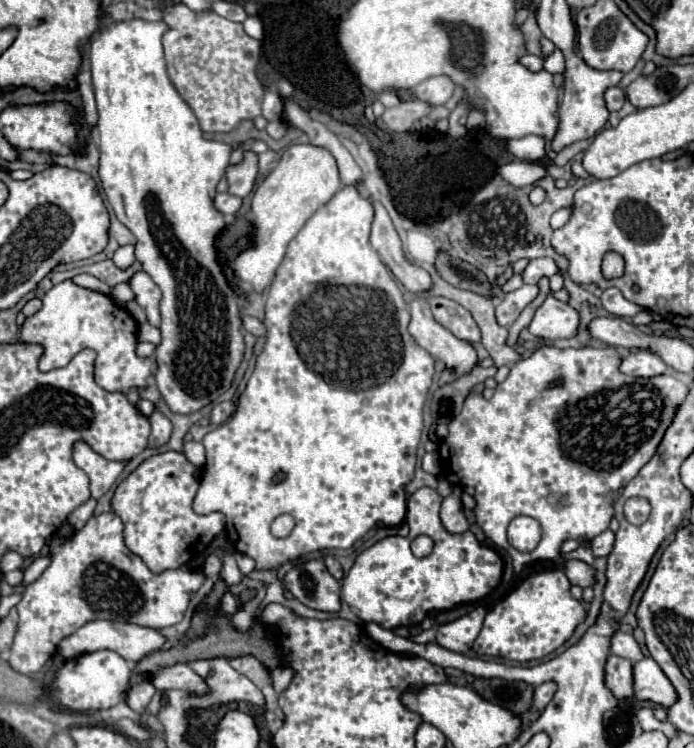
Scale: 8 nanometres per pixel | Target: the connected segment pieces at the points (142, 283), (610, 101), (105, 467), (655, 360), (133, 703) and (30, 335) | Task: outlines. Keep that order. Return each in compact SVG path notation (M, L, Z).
M140 271L132 277L130 287L136 293L138 305L146 311L148 323L154 327L160 327L160 307L158 305L162 299L162 291L158 291L158 285L150 279L150 275Z
M610 87L604 97L606 97L606 107L608 107L608 111L618 111L618 109L622 109L624 99L626 99L626 95L624 95L624 91L622 91L620 87Z
M78 443L78 447L74 447L74 463L90 477L92 497L100 499L120 477L128 461L108 461L102 455L90 451L86 443Z
M632 351L622 361L622 373L632 377L656 377L668 373L668 365L652 351Z
M132 687L132 689L128 691L128 697L126 697L130 709L136 711L138 715L146 713L146 707L148 707L154 691L156 691L154 687Z
M62 281L58 285L54 285L44 297L42 297L42 309L28 317L24 327L20 329L20 339L24 343L40 343L44 345L44 355L40 359L40 369L42 371L50 371L50 369L56 369L56 367L64 367L78 351L82 349L94 349L98 353L96 357L96 369L94 369L94 375L96 375L96 383L100 387L104 387L106 391L122 391L122 393L128 393L130 387L146 387L148 383L148 377L152 375L152 369L154 369L154 359L152 357L138 357L134 353L136 349L136 337L138 337L138 327L136 327L136 321L134 317L128 313L128 309L120 309L112 303L110 297L102 295L102 293L96 293L96 291L90 291L90 289L84 289L84 287L78 287L76 283L72 281Z

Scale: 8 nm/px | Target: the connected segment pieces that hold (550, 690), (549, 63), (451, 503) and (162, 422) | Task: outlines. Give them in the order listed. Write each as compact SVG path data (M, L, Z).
M544 683L544 685L538 685L538 687L534 687L532 711L542 711L542 709L544 709L544 707L550 703L550 699L554 697L554 691L556 691L554 683Z
M556 49L552 55L548 55L546 59L544 59L544 69L548 71L548 73L552 73L552 75L556 75L556 73L564 73L564 55L562 55L562 51L560 49Z
M454 487L452 495L442 501L440 519L442 519L442 525L444 525L444 529L448 533L464 533L464 531L468 531L468 521L464 517L462 503L460 503L460 493L462 493L462 489Z
M154 411L150 415L150 423L152 423L152 433L148 439L148 447L162 447L164 443L168 443L172 433L172 423L160 411Z

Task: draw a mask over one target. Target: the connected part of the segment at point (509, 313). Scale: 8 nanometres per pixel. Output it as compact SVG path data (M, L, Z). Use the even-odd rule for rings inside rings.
M522 285L516 291L506 293L506 297L500 301L500 305L496 307L496 319L500 325L510 327L516 317L522 313L522 309L538 295L538 285Z

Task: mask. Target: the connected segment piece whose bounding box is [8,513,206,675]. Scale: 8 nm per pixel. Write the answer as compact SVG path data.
M116 513L90 517L90 521L64 543L56 541L54 535L46 543L50 549L50 565L36 579L36 583L26 587L22 601L16 605L20 621L14 645L8 653L8 663L12 669L26 675L40 671L42 665L54 655L58 643L90 619L124 621L150 629L180 623L192 595L206 581L204 573L182 567L150 575L146 563L126 547L124 523Z

